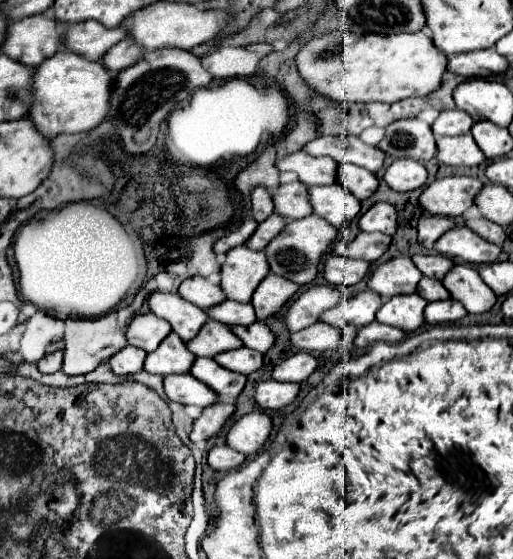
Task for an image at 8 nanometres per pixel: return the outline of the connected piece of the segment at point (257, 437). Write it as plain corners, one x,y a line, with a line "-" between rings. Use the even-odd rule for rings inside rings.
252,412
242,416
230,430
226,436
226,444
236,450
242,452
244,456
256,454
264,442
268,440
272,430
272,420
264,414
264,412

